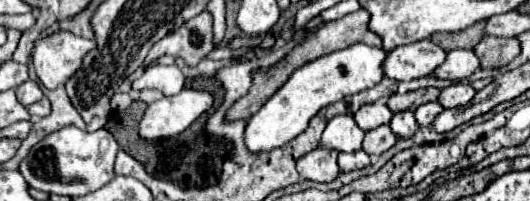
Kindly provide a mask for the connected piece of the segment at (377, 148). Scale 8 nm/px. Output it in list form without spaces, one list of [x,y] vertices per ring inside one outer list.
[[[380,125],[380,127],[376,127],[376,129],[366,131],[362,149],[364,149],[368,155],[382,155],[382,153],[388,151],[394,143],[396,143],[396,135],[392,133],[392,129],[390,129],[388,125]]]

